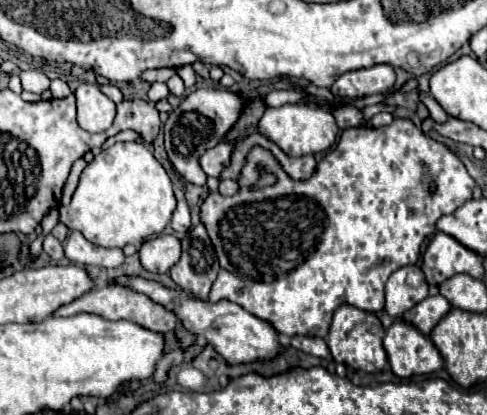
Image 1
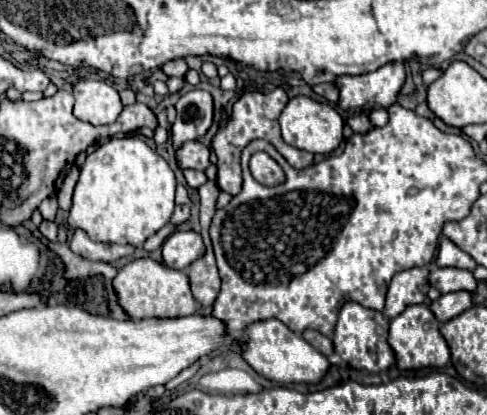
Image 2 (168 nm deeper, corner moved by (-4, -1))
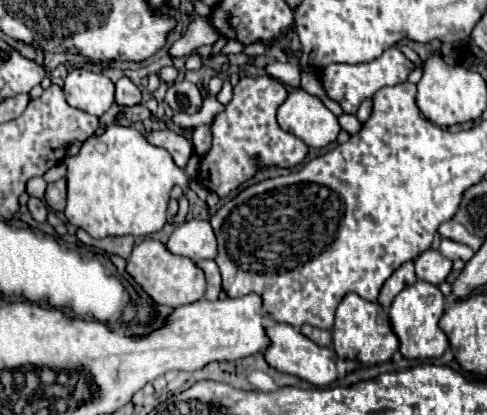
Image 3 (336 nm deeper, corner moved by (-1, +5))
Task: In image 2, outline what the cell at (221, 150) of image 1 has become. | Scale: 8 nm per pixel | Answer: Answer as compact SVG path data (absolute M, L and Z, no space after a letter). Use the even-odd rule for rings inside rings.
M184 142L176 150L180 170L206 170L210 166L210 148L200 142Z

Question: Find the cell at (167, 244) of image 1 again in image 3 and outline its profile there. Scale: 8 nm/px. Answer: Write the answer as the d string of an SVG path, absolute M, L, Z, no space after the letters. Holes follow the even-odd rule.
M187 220L173 230L167 240L167 250L179 256L187 256L193 262L217 256L217 242L209 222Z

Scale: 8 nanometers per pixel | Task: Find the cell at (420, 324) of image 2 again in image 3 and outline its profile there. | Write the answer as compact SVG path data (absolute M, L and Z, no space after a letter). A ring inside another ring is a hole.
M417 282L403 288L389 310L391 328L399 338L399 350L409 360L427 360L427 358L441 358L443 352L449 348L449 340L445 332L439 328L439 318L445 310L445 296L439 292L437 286L429 282Z

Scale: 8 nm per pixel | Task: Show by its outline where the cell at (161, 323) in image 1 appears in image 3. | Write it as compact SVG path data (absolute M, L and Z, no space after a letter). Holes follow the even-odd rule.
M143 240L139 246L133 248L125 272L141 286L141 290L155 302L155 304L165 304L169 308L183 306L197 302L205 296L205 276L203 272L195 266L193 260L185 256L175 256L171 254L161 242L157 240Z

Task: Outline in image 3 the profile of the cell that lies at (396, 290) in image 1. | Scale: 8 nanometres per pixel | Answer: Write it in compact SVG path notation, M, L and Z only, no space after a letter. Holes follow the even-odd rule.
M405 262L405 264L403 264L401 268L397 268L397 270L391 274L391 278L383 284L377 302L379 302L385 310L389 310L393 298L395 298L403 288L407 288L409 284L415 284L415 282L417 282L415 266L413 266L413 262Z

